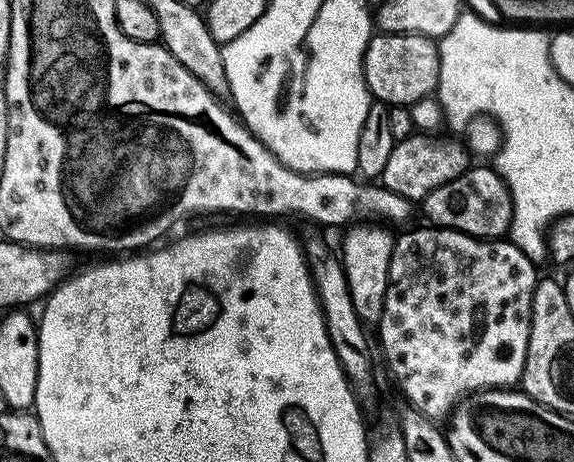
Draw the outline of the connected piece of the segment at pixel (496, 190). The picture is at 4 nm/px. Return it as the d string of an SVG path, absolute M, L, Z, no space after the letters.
M471 167L463 171L456 179L436 187L429 195L423 197L420 202L421 208L430 220L427 222L435 226L455 229L483 239L502 239L510 232L514 204L512 195L497 169Z

